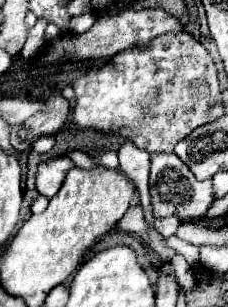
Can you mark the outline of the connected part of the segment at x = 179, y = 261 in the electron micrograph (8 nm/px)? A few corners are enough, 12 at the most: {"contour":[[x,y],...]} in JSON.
{"contour":[[183,257],[171,259],[178,284],[187,291],[197,285]]}

